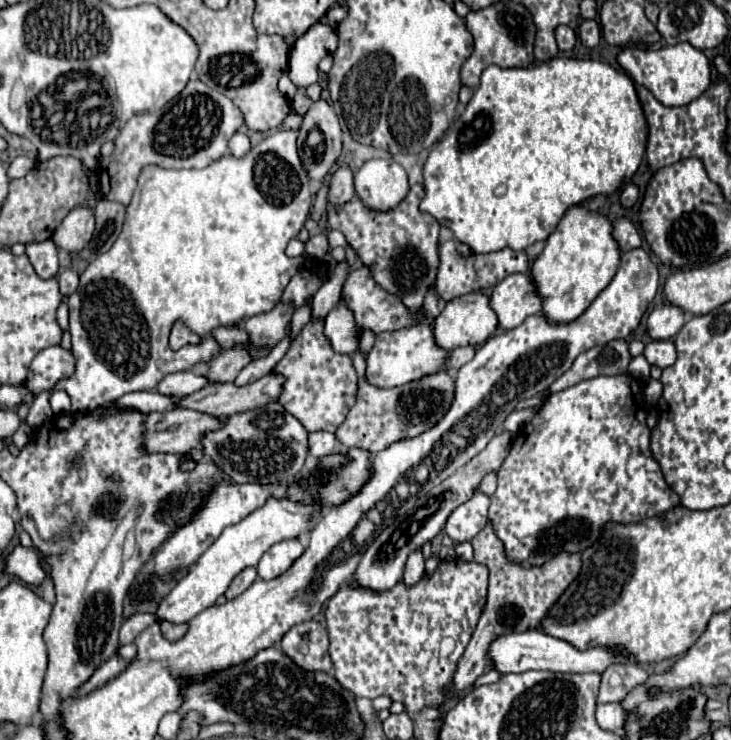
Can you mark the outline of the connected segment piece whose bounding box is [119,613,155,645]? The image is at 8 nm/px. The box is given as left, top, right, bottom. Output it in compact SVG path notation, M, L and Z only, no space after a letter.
M137 613L133 617L129 617L123 627L121 627L121 633L119 633L119 645L127 645L127 643L133 643L135 637L145 631L149 625L155 623L155 617L149 615L149 613Z

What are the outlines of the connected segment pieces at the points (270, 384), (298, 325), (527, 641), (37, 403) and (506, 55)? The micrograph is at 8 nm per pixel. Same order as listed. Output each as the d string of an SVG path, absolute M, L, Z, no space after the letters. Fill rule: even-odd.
M269 373L247 387L237 387L235 383L215 383L177 399L177 407L193 409L213 417L227 417L233 413L243 413L245 409L253 409L253 405L277 401L281 383L283 377L277 373Z
M311 301L296 309L291 319L291 340L300 333L301 329L310 321Z
M539 629L525 631L525 633L507 633L499 635L491 641L487 649L489 659L493 659L493 669L499 671L501 675L507 673L523 673L523 671L539 671L539 669L549 669L549 671L559 671L559 673L587 673L587 671L597 671L603 673L611 663L617 661L627 661L619 655L615 655L611 649L587 649L587 651L577 651L573 645L567 641L543 635Z
M51 389L49 393L41 393L39 397L35 397L33 405L29 407L29 417L27 417L27 423L31 429L37 429L43 421L51 419L54 414L52 414L49 398L55 389Z
M513 1L493 3L485 9L471 11L465 17L465 21L467 21L467 29L471 31L473 39L475 39L475 47L473 47L471 57L465 61L465 65L461 69L461 83L463 85L477 89L479 77L489 65L529 67L535 63L533 45L535 45L535 31L537 29L535 29L533 17L525 5L513 3Z

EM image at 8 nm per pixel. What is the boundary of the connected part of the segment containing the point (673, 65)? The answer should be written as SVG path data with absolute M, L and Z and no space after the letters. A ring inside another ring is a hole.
M689 43L681 45L665 45L659 51L641 51L637 47L627 47L619 53L617 57L619 65L633 77L635 83L647 87L653 97L667 105L667 107L677 107L677 105L689 105L701 93L705 93L711 87L711 61L705 57L703 51L695 49Z

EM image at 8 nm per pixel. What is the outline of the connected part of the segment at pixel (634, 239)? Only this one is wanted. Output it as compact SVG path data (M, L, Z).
M617 219L613 223L613 237L619 243L621 253L641 247L641 233L629 219Z

